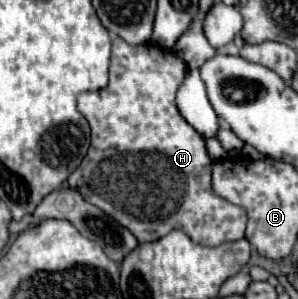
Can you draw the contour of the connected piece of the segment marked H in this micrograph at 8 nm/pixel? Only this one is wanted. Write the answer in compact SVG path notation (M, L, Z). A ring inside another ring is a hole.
M121 37L113 39L113 51L111 51L111 69L109 69L109 85L97 93L83 93L79 97L79 113L85 115L85 119L91 125L91 147L87 157L83 159L81 167L69 177L69 185L73 189L77 189L81 193L81 197L85 197L85 201L97 205L103 213L107 213L109 217L113 217L115 221L119 221L121 225L125 225L125 229L129 229L133 235L137 235L139 243L145 241L157 241L163 235L167 235L171 229L181 229L189 235L191 241L199 243L199 245L221 245L225 241L237 241L245 237L245 225L247 225L247 213L245 209L241 209L239 205L233 205L229 201L225 201L223 197L217 197L211 189L211 165L213 161L207 155L205 149L205 139L181 117L177 105L175 105L175 93L179 89L179 85L183 83L187 73L187 65L185 61L181 61L177 55L173 55L171 51L163 51L159 45L153 43L145 43L145 45L129 45L127 41L121 41Z

